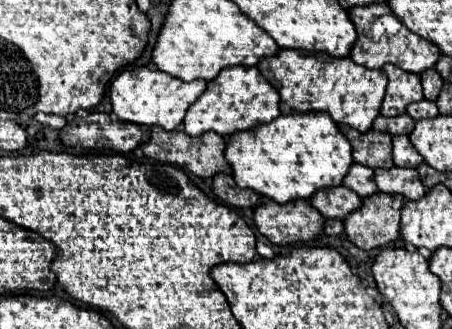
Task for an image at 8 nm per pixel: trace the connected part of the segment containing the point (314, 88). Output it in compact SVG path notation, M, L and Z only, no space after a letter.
M280 49L276 55L262 57L258 61L258 71L262 71L264 79L272 83L272 87L280 93L280 111L284 115L304 113L304 111L324 111L336 123L350 125L358 131L368 131L372 127L372 121L380 113L380 103L384 99L386 81L388 81L382 69L368 69L364 65L354 63L350 57L334 57L332 61L324 61L318 55L304 55L296 49Z

